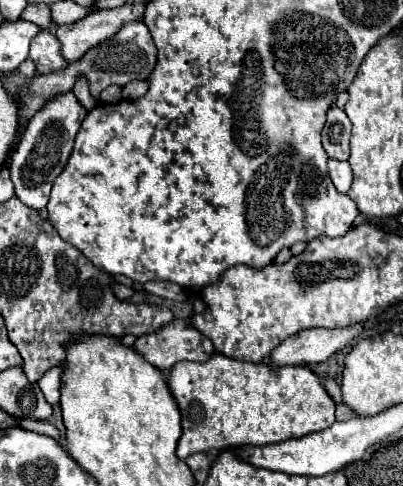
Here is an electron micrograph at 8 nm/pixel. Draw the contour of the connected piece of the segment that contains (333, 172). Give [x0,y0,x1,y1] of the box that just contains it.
[328,159,352,193]

